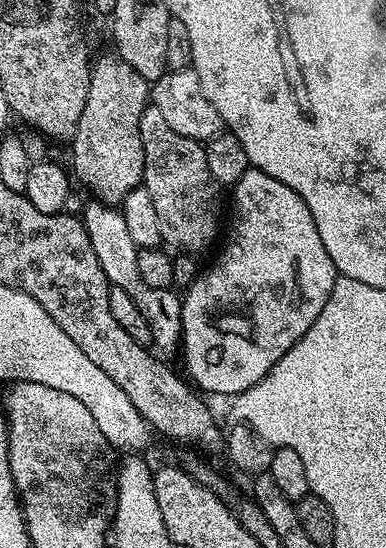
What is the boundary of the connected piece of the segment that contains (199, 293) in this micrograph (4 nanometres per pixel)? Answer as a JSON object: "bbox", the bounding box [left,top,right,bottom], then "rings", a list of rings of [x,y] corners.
{"bbox":[180,168,338,395],"rings":[[[249,168],[242,179],[231,190],[232,193],[232,226],[228,229],[228,238],[224,241],[224,246],[220,249],[220,254],[212,261],[209,269],[201,268],[196,274],[194,283],[189,289],[183,290],[180,306],[182,307],[182,358],[184,357],[184,369],[187,380],[191,382],[197,390],[208,393],[229,393],[235,395],[254,387],[267,373],[310,331],[314,319],[322,315],[322,307],[326,307],[326,299],[330,299],[330,291],[334,287],[338,276],[334,263],[330,255],[326,255],[326,247],[322,244],[322,235],[318,235],[318,227],[314,223],[314,215],[310,215],[310,207],[286,183],[266,175],[260,169]]]}

